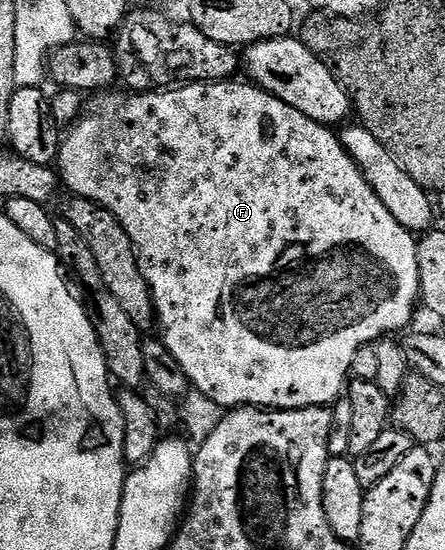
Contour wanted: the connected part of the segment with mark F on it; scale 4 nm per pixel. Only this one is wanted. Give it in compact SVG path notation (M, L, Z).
M238 80L208 81L200 85L180 85L161 91L121 91L122 93L99 91L93 94L85 102L80 116L69 126L69 129L71 128L70 133L68 129L68 132L63 136L62 146L58 148L56 172L61 184L65 188L67 185L73 196L83 197L89 201L95 201L97 205L103 205L112 215L116 215L116 219L124 227L124 231L128 231L128 235L134 244L134 250L138 253L138 259L142 263L146 282L150 284L150 290L154 292L156 325L157 328L162 328L160 340L166 344L168 351L172 351L172 355L176 355L180 367L184 367L184 375L188 375L191 386L197 392L203 393L205 397L212 399L219 407L225 407L227 410L239 407L257 407L271 411L330 407L343 396L344 390L347 388L348 378L351 376L352 358L355 357L356 351L360 351L362 345L377 342L387 335L397 334L394 333L397 329L404 328L413 319L414 308L419 308L421 277L420 263L417 259L418 241L415 234L410 233L404 227L400 227L400 223L396 223L396 219L392 219L388 207L384 207L384 203L380 203L376 191L372 191L368 179L364 179L360 167L356 167L356 163L350 158L346 148L342 146L339 134L331 126L316 123L312 119L308 119L308 115L304 115L304 111L296 111L296 107L288 107L288 103L276 99L276 95L259 89L253 83Z

